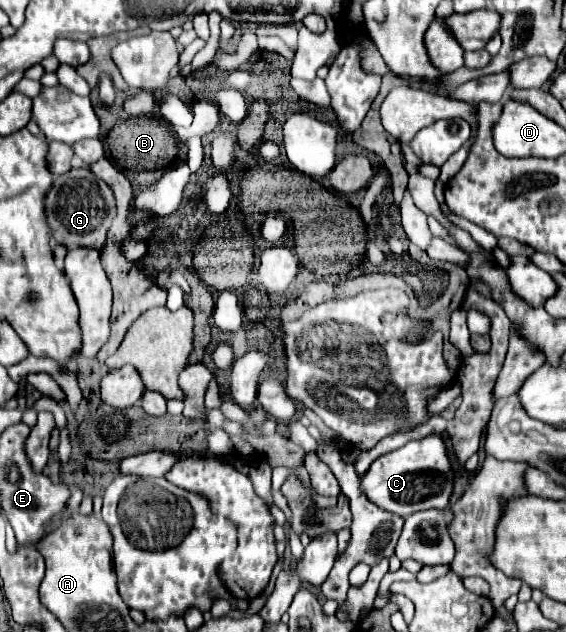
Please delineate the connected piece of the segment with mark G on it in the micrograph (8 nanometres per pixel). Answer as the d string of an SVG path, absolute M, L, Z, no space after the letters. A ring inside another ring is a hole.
M73 168L67 174L57 176L55 182L51 184L51 190L45 196L45 202L49 202L45 214L49 218L53 238L59 244L69 246L69 244L77 244L79 242L79 246L91 246L91 248L97 248L97 250L103 248L105 238L107 238L107 230L111 226L111 220L115 218L115 200L113 200L113 194L111 194L109 186L107 184L99 184L99 182L103 182L103 180L93 176L87 168Z

